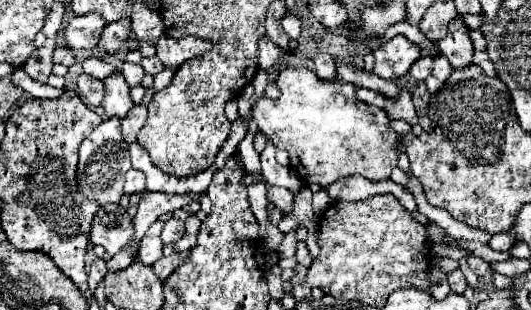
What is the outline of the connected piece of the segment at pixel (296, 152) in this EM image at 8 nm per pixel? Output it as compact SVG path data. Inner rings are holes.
M309 68L279 70L275 86L281 90L281 96L277 100L259 96L253 106L253 120L257 128L267 136L267 140L271 140L277 148L289 152L291 168L305 182L317 182L321 184L321 188L327 188L335 180L351 174L359 174L371 182L389 180L391 170L397 166L397 152L395 152L397 134L389 126L389 118L385 110L359 102L355 98L355 86L339 80L323 82Z

